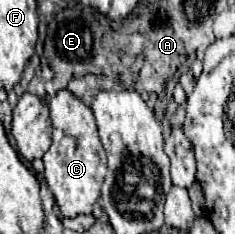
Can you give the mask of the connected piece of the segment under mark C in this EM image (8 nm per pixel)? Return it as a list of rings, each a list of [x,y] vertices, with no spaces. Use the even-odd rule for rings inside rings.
[[[67,89],[57,91],[49,99],[51,147],[43,155],[45,183],[51,189],[55,203],[65,217],[89,215],[101,195],[101,183],[107,173],[107,159],[99,141],[93,111]]]

